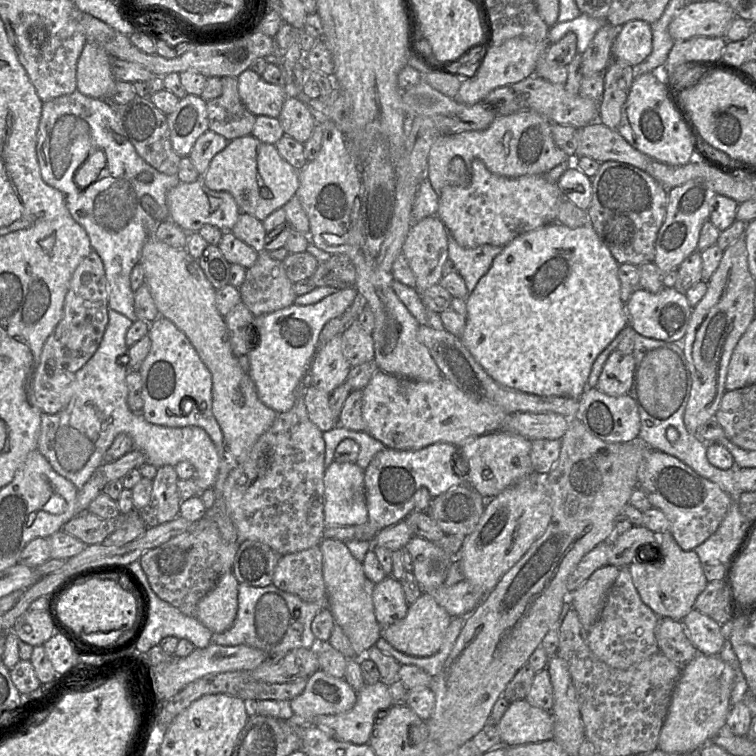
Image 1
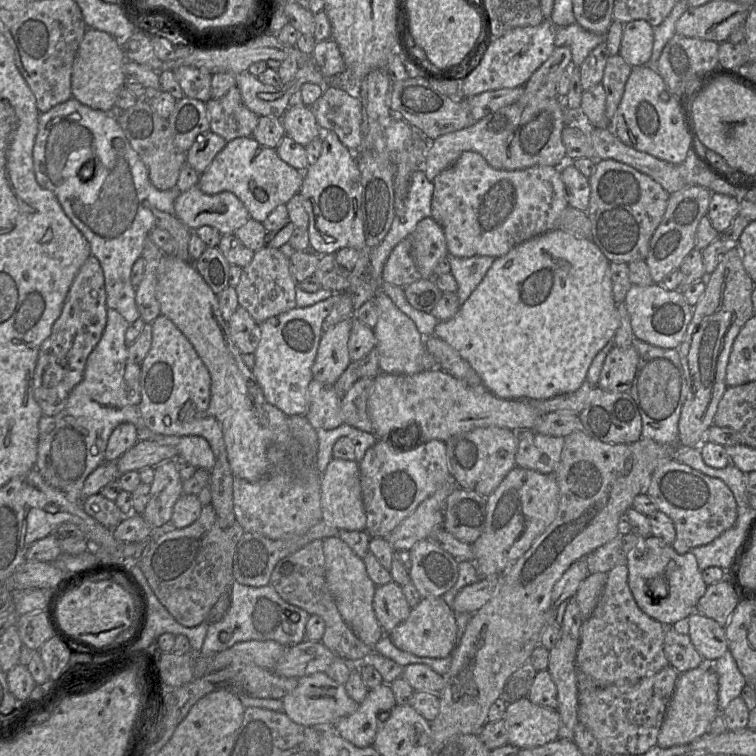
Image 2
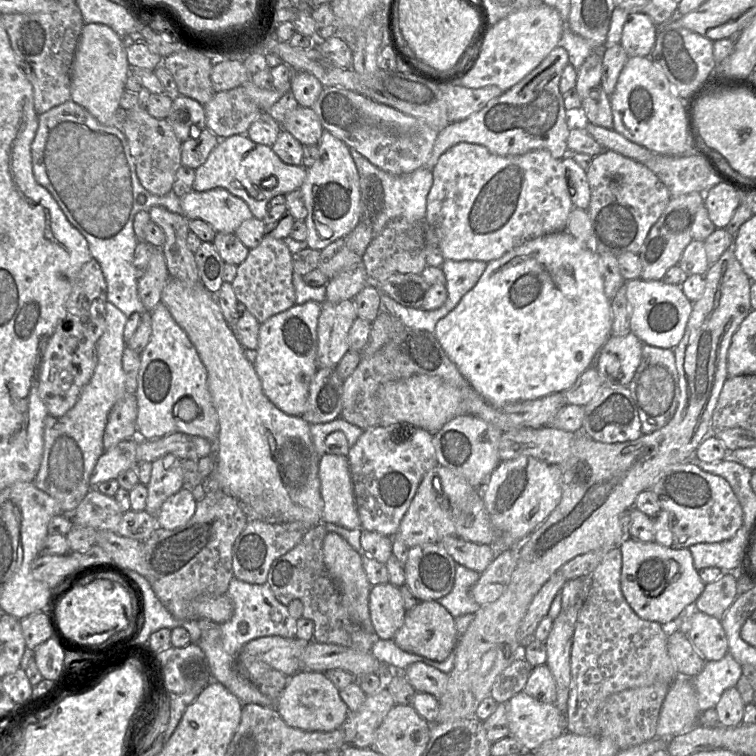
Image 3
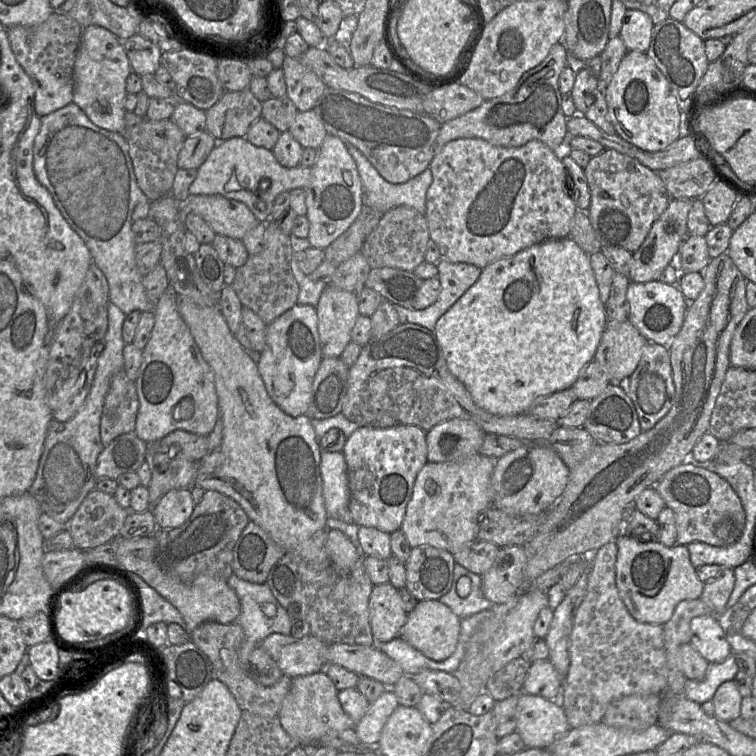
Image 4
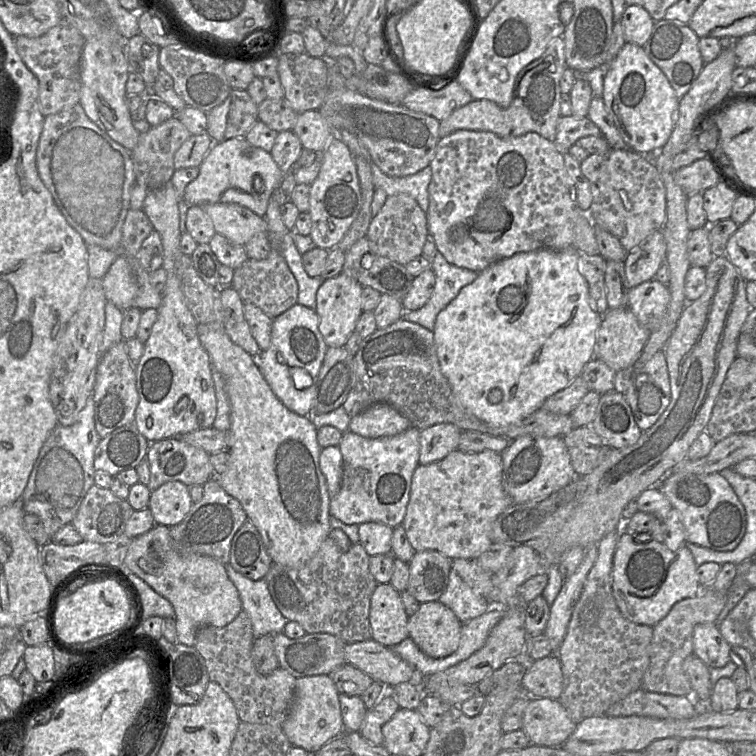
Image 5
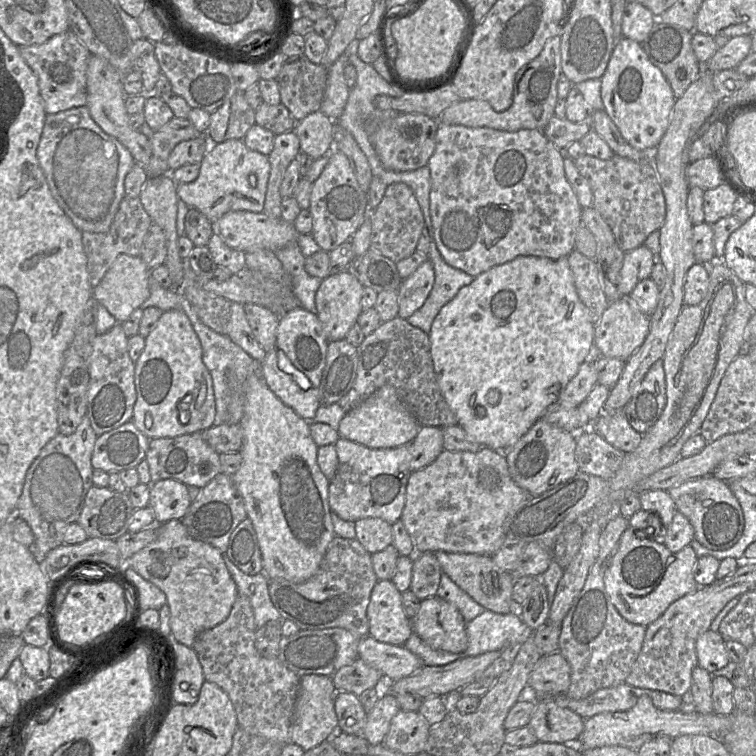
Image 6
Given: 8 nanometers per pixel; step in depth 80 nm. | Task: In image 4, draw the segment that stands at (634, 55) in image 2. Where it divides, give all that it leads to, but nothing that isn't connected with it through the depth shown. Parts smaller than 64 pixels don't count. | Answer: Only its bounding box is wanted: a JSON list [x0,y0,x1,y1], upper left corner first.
[620,9,654,53]

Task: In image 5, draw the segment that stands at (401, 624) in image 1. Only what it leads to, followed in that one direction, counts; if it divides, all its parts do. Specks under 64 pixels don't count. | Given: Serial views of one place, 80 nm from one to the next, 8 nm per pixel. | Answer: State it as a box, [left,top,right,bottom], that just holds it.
[407,600,461,658]

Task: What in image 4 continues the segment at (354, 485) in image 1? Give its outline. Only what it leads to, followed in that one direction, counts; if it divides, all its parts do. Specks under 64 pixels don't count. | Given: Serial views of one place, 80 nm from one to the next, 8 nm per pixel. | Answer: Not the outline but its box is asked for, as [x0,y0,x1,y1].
[320,451,351,523]

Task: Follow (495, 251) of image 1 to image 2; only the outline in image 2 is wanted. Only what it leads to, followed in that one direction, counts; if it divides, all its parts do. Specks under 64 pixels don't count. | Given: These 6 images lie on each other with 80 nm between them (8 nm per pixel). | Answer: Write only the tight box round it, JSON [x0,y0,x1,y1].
[447,254,498,305]

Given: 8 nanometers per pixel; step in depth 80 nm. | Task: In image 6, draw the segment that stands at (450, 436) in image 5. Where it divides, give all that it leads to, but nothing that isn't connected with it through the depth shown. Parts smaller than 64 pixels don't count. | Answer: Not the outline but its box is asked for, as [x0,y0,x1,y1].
[409,426,443,472]

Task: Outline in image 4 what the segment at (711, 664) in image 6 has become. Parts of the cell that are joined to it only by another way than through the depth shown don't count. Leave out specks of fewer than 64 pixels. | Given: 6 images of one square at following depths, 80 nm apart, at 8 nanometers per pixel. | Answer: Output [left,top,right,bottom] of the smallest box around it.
[690,614,732,663]

